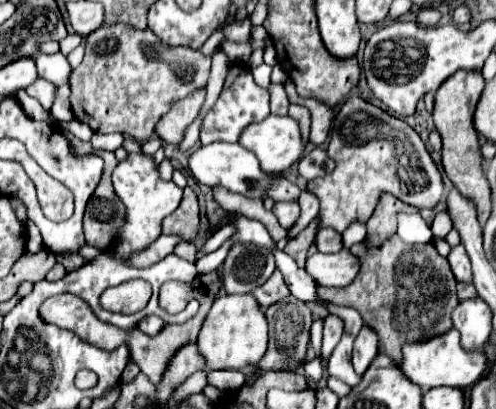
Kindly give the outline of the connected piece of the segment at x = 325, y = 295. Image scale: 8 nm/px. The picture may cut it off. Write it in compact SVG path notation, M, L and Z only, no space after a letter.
M394 235L380 247L372 247L364 239L350 249L362 261L360 273L346 287L316 285L318 297L334 305L354 307L364 317L364 323L378 333L380 353L388 355L394 363L402 361L402 345L406 341L426 341L452 327L452 311L458 305L456 277L446 257L432 243L406 247Z

